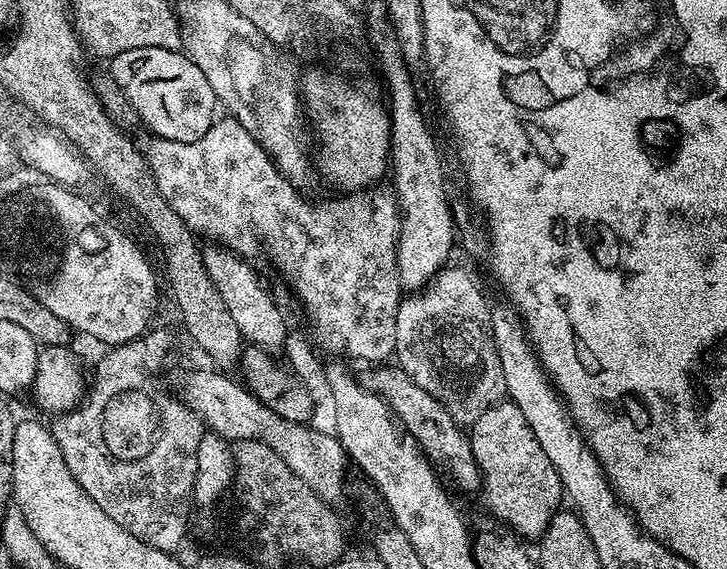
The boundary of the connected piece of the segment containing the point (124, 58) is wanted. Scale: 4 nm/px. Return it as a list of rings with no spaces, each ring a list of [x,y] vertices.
[[[154,46],[126,50],[111,57],[110,69],[115,82],[118,82],[130,105],[140,115],[143,127],[149,128],[153,137],[174,142],[198,142],[198,138],[210,130],[212,121],[217,119],[218,101],[214,90],[210,90],[210,82],[206,82],[202,70],[198,70],[198,66],[194,66],[194,62],[183,51],[162,50]]]

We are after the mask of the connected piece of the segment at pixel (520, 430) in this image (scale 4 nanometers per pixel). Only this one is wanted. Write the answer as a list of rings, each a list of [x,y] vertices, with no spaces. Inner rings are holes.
[[[507,398],[500,401],[499,404],[490,406],[490,408],[470,426],[470,439],[472,449],[474,450],[474,458],[478,462],[485,506],[488,507],[498,519],[505,520],[505,522],[508,523],[505,525],[525,541],[532,542],[532,539],[535,541],[537,538],[543,536],[544,531],[550,526],[552,516],[555,515],[561,507],[560,496],[562,500],[562,497],[565,495],[565,490],[562,482],[558,478],[558,470],[554,470],[554,462],[550,462],[550,458],[546,458],[546,454],[542,450],[542,445],[538,443],[538,438],[534,438],[534,430],[530,430],[530,422],[526,422],[526,417],[522,414],[522,410],[518,410],[518,406]]]

